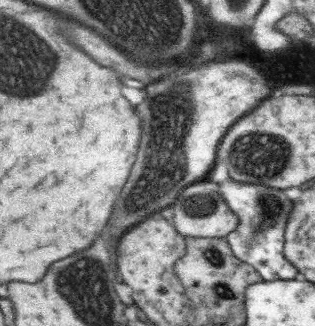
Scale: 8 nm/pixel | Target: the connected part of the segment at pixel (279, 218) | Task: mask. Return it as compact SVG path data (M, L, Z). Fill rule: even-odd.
M229 178L216 185L220 196L237 219L237 227L224 237L231 247L231 253L251 265L264 281L294 279L296 269L282 257L282 229L290 211L290 201L284 197L282 190L236 183Z

